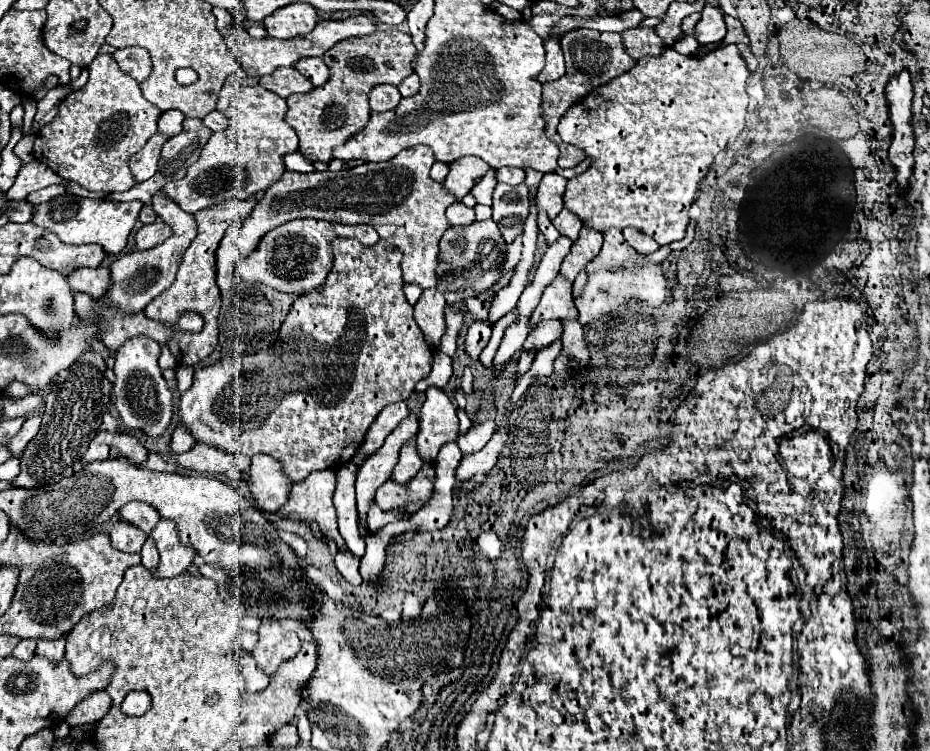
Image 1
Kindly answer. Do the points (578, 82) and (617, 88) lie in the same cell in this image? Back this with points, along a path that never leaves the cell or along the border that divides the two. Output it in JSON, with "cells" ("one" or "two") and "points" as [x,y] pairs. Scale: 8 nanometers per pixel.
{"cells":"two","points":[[561,118],[570,105],[580,101],[592,89],[597,89],[600,85],[605,85],[608,81],[632,69],[637,60]]}

